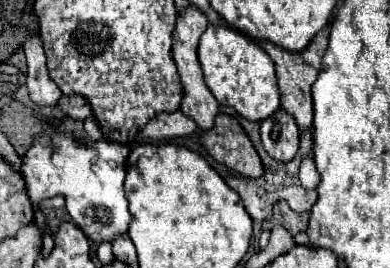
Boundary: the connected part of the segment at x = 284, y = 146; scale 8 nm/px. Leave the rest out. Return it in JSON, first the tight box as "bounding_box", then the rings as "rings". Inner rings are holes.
{"bounding_box":[260,109,300,161],"rings":[[[278,109],[272,113],[266,121],[260,123],[260,137],[264,143],[264,149],[270,153],[270,157],[278,161],[290,161],[300,147],[300,129],[290,113],[284,109]]]}

